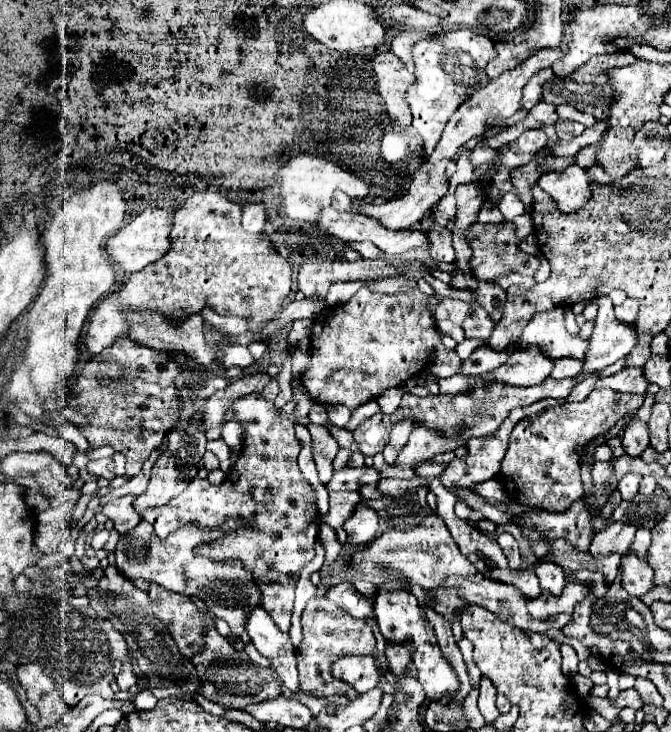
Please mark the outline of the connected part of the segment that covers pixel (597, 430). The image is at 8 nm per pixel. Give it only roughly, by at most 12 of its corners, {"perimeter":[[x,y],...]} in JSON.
{"perimeter":[[594,389],[521,419],[507,499],[549,513],[583,497],[585,445],[645,395]]}

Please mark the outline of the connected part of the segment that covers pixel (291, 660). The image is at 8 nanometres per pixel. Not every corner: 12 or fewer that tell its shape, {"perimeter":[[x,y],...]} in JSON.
{"perimeter":[[263,607],[249,609],[245,631],[291,691],[295,651]]}

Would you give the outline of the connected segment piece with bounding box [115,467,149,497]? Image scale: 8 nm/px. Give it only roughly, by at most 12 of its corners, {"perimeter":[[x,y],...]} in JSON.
{"perimeter":[[147,467],[124,484],[124,493],[115,491],[117,497],[141,495],[147,489]]}

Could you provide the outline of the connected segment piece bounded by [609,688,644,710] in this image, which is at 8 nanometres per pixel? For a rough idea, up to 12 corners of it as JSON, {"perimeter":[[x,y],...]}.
{"perimeter":[[634,688],[621,691],[615,700],[620,708],[644,706]]}

